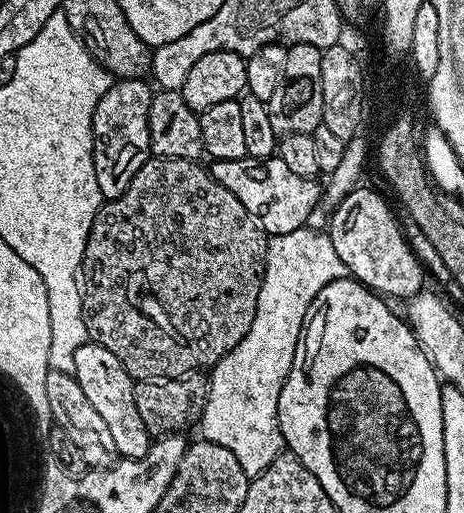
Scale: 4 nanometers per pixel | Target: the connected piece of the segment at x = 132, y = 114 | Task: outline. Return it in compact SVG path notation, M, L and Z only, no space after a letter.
M144 79L117 80L99 98L93 115L93 165L95 166L95 182L99 182L99 190L105 200L114 200L131 186L131 178L139 174L139 170L151 159L149 150L149 111L153 101L154 89L145 85Z

